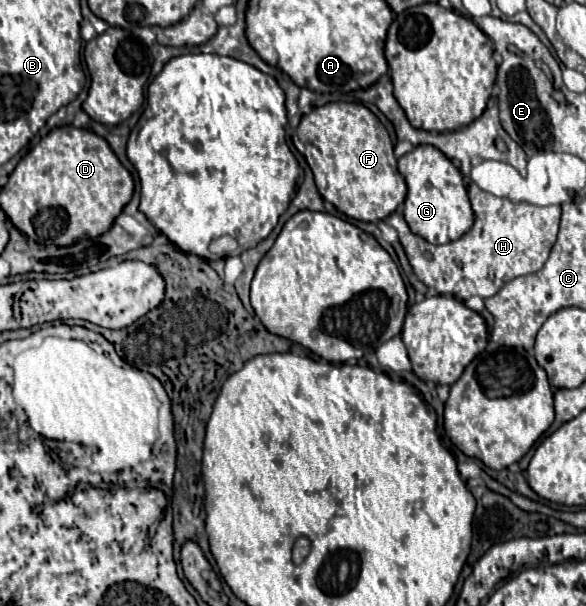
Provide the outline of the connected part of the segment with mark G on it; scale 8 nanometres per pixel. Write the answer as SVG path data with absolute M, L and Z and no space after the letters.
M418 145L398 159L398 171L406 179L408 195L404 203L404 217L412 233L428 243L450 243L462 237L474 223L474 213L468 201L468 191L462 173L452 161L432 145Z

